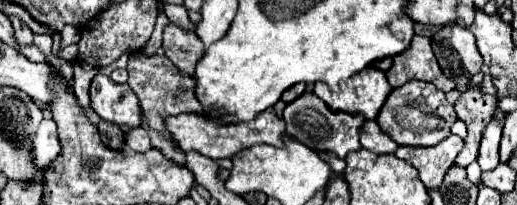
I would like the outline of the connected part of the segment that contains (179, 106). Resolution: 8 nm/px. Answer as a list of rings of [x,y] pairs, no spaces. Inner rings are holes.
[[[130,54],[128,58],[128,86],[138,96],[138,104],[148,118],[148,124],[166,138],[164,118],[178,112],[202,112],[200,102],[194,94],[194,80],[188,76],[182,76],[178,68],[166,58],[166,56],[142,56],[142,54]]]

